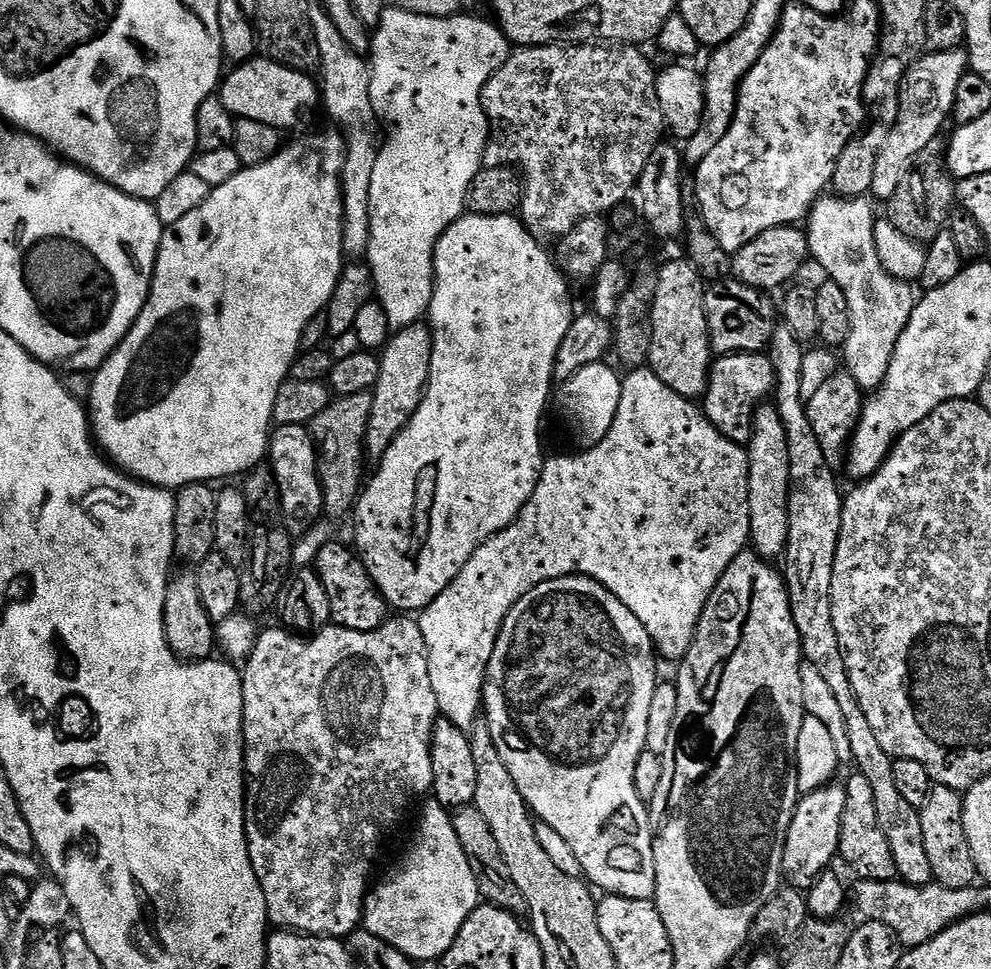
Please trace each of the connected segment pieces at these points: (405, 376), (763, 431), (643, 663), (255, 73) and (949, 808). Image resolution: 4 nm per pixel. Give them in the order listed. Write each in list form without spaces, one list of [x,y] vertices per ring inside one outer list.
[[[424,322],[408,324],[393,331],[382,349],[376,370],[376,386],[372,389],[372,413],[368,419],[368,432],[363,447],[373,458],[383,456],[397,433],[403,430],[412,411],[420,405],[424,388],[428,385],[428,367],[432,357],[432,334]]]
[[[764,402],[753,411],[752,437],[746,443],[748,482],[746,487],[746,523],[751,547],[756,555],[772,562],[783,557],[788,533],[788,478],[790,460],[786,454],[786,430],[775,403]]]
[[[577,575],[544,580],[529,590],[525,596],[520,596],[513,608],[504,613],[486,661],[486,679],[482,697],[482,712],[485,717],[488,715],[486,721],[488,736],[496,748],[498,758],[504,763],[504,769],[510,774],[510,778],[514,778],[514,786],[518,786],[531,815],[539,823],[550,826],[550,830],[558,830],[558,834],[562,834],[563,841],[566,842],[566,846],[570,846],[580,871],[589,885],[597,884],[601,888],[599,891],[604,894],[625,896],[635,900],[652,900],[656,894],[656,875],[652,873],[650,812],[645,801],[643,804],[639,794],[636,793],[632,774],[634,762],[646,752],[648,716],[652,696],[658,683],[656,668],[652,665],[652,656],[654,657],[652,639],[650,634],[646,634],[642,622],[638,622],[638,618],[634,618],[634,614],[630,614],[630,610],[626,610],[626,606],[622,606],[622,602],[618,602],[618,598],[614,598],[614,594],[610,594],[610,590],[606,590],[598,581],[588,576]]]
[[[267,58],[246,60],[233,68],[236,69],[223,77],[218,88],[222,106],[233,118],[287,130],[306,123],[321,107],[321,89],[315,79],[311,80],[313,77],[309,73],[287,68]]]
[[[936,784],[918,811],[922,826],[922,846],[926,848],[926,858],[930,860],[930,870],[933,877],[939,883],[951,888],[969,887],[974,880],[974,869],[970,846],[966,842],[966,830],[962,822],[963,795],[955,788]]]

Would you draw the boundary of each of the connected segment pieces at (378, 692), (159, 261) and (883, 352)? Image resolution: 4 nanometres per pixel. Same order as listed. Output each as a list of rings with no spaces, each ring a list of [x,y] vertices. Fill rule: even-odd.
[[[412,618],[385,619],[372,630],[350,630],[324,626],[315,634],[293,634],[279,626],[259,633],[256,645],[242,668],[242,735],[244,738],[244,841],[250,866],[260,883],[269,921],[277,929],[314,936],[347,938],[362,924],[364,897],[369,891],[368,871],[376,860],[376,851],[384,835],[399,822],[415,796],[432,787],[432,727],[438,719],[434,690],[430,686],[428,655],[419,623]]]
[[[339,131],[324,132],[321,136],[304,136],[301,140],[296,140],[293,144],[285,143],[280,151],[276,152],[270,159],[264,160],[261,164],[241,167],[238,174],[234,174],[234,178],[230,178],[230,182],[222,182],[222,186],[211,189],[209,191],[206,202],[202,202],[202,206],[198,206],[194,210],[190,210],[190,214],[186,214],[182,218],[178,218],[178,222],[167,225],[164,230],[164,236],[160,240],[160,249],[156,251],[156,264],[152,268],[152,278],[148,286],[148,300],[142,306],[142,310],[138,314],[138,318],[133,322],[132,328],[126,334],[126,338],[122,338],[120,345],[114,349],[110,355],[106,357],[103,364],[95,369],[94,375],[90,380],[90,387],[86,397],[86,413],[88,415],[88,423],[92,433],[92,439],[98,445],[99,451],[119,471],[129,475],[133,480],[141,481],[145,484],[151,484],[153,488],[166,488],[175,490],[186,486],[187,484],[202,484],[205,482],[213,482],[212,480],[220,480],[223,476],[236,476],[255,468],[265,459],[266,447],[270,429],[273,427],[274,421],[272,411],[274,410],[274,398],[280,385],[289,379],[292,363],[296,360],[296,352],[301,351],[300,339],[306,330],[308,323],[316,316],[321,315],[327,309],[330,294],[333,293],[333,286],[338,282],[340,277],[340,269],[342,267],[342,201],[340,198],[340,172],[344,168],[344,137]]]
[[[835,194],[821,195],[819,199],[817,199],[816,202],[812,205],[806,216],[806,223],[808,222],[808,228],[806,227],[806,243],[808,245],[811,259],[813,261],[816,259],[817,266],[825,272],[823,275],[827,277],[827,279],[833,280],[833,282],[835,282],[836,285],[838,285],[838,287],[840,287],[842,290],[842,294],[846,296],[846,306],[848,307],[849,314],[849,326],[848,337],[844,340],[842,345],[842,351],[844,351],[844,360],[842,356],[843,367],[846,369],[848,374],[853,376],[854,382],[859,384],[861,389],[872,390],[881,383],[884,373],[887,372],[888,362],[892,357],[894,346],[896,345],[896,337],[900,336],[910,314],[912,313],[912,309],[916,307],[918,300],[915,295],[912,297],[913,285],[911,283],[899,280],[893,276],[889,276],[886,269],[881,267],[879,261],[876,260],[874,253],[874,219],[872,220],[872,208],[867,204],[866,201],[867,199],[864,198],[845,198]]]

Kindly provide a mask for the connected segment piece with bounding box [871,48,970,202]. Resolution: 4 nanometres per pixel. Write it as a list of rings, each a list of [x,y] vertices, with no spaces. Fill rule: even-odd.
[[[950,48],[932,50],[921,55],[904,75],[904,80],[900,83],[900,113],[896,115],[896,123],[891,125],[886,146],[882,146],[882,154],[878,154],[878,162],[874,162],[871,195],[877,196],[880,202],[888,201],[894,190],[898,190],[898,182],[906,169],[921,155],[919,152],[939,134],[944,119],[949,119],[954,89],[969,68],[967,51]]]

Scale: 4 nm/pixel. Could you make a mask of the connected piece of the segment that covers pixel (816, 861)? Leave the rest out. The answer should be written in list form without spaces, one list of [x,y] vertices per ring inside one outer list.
[[[829,782],[823,788],[813,792],[803,793],[788,820],[788,829],[783,829],[784,849],[779,849],[780,868],[789,885],[801,890],[807,889],[820,876],[820,873],[829,867],[833,859],[837,859],[840,850],[840,818],[842,806],[846,800],[844,784]]]

